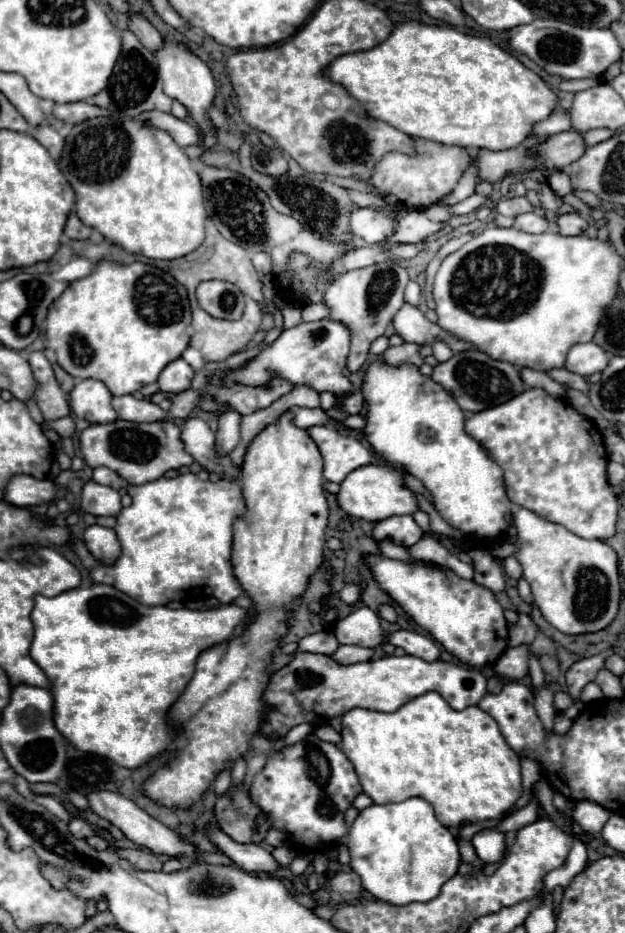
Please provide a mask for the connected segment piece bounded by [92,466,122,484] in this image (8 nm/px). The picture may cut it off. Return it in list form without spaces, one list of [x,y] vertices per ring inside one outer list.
[[[96,468],[94,470],[94,476],[92,476],[92,480],[96,482],[96,484],[102,484],[102,482],[108,482],[108,480],[122,480],[118,474],[114,474],[110,468]]]

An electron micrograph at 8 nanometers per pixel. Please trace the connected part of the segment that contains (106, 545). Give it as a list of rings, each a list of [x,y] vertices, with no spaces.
[[[98,524],[88,526],[84,532],[84,542],[92,556],[104,564],[112,564],[120,554],[120,542],[112,528],[104,528]]]

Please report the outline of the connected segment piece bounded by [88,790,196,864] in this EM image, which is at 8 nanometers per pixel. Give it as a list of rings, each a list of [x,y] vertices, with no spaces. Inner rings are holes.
[[[108,790],[90,792],[90,796],[88,796],[88,806],[90,806],[92,812],[96,812],[98,816],[102,816],[104,820],[108,820],[110,824],[118,826],[118,828],[122,830],[122,834],[124,834],[128,840],[132,840],[132,842],[136,842],[136,844],[148,848],[148,850],[154,852],[154,854],[176,856],[176,858],[182,858],[182,860],[188,862],[188,864],[190,864],[190,862],[194,860],[194,856],[196,856],[194,848],[190,848],[190,844],[182,842],[174,830],[166,828],[164,824],[160,824],[158,820],[154,820],[152,816],[148,816],[136,802],[132,802],[130,798],[126,798],[126,796],[118,794],[118,792],[108,792]]]

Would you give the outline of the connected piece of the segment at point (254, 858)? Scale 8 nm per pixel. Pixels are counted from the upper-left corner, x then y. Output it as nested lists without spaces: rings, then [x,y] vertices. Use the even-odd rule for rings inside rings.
[[[210,828],[208,836],[210,836],[210,840],[214,840],[214,844],[218,846],[218,850],[222,854],[232,858],[234,864],[240,866],[246,872],[274,874],[276,870],[282,868],[276,862],[276,858],[270,852],[266,852],[262,846],[258,846],[258,844],[238,844],[232,838],[228,838],[224,832],[216,830],[216,828]]]

